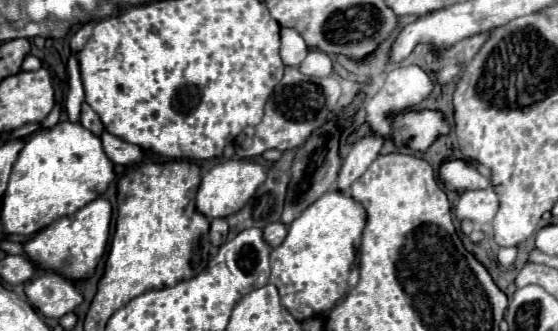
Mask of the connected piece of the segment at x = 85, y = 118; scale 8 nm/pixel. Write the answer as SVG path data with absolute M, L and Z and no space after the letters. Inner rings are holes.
M83 102L83 106L81 106L81 124L87 130L91 130L91 124L101 124L101 120L97 118L97 114L93 112L93 108L87 102Z

